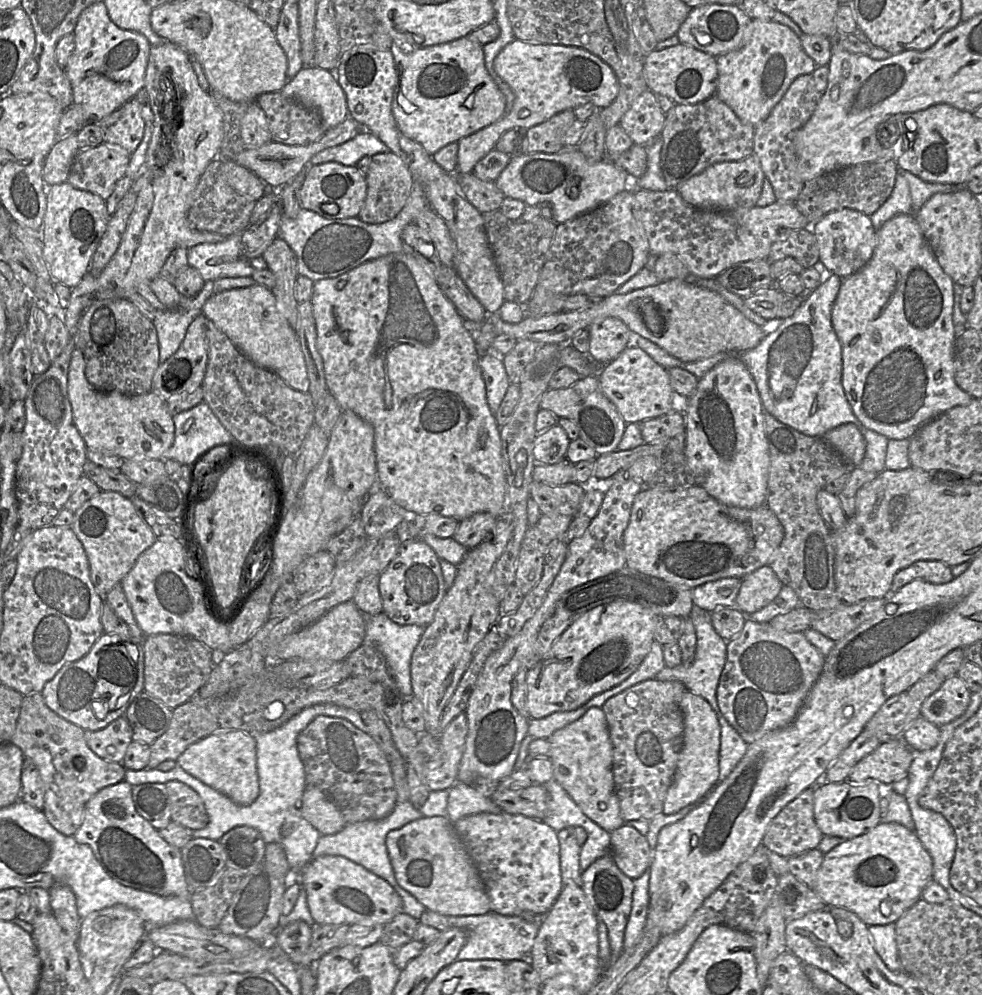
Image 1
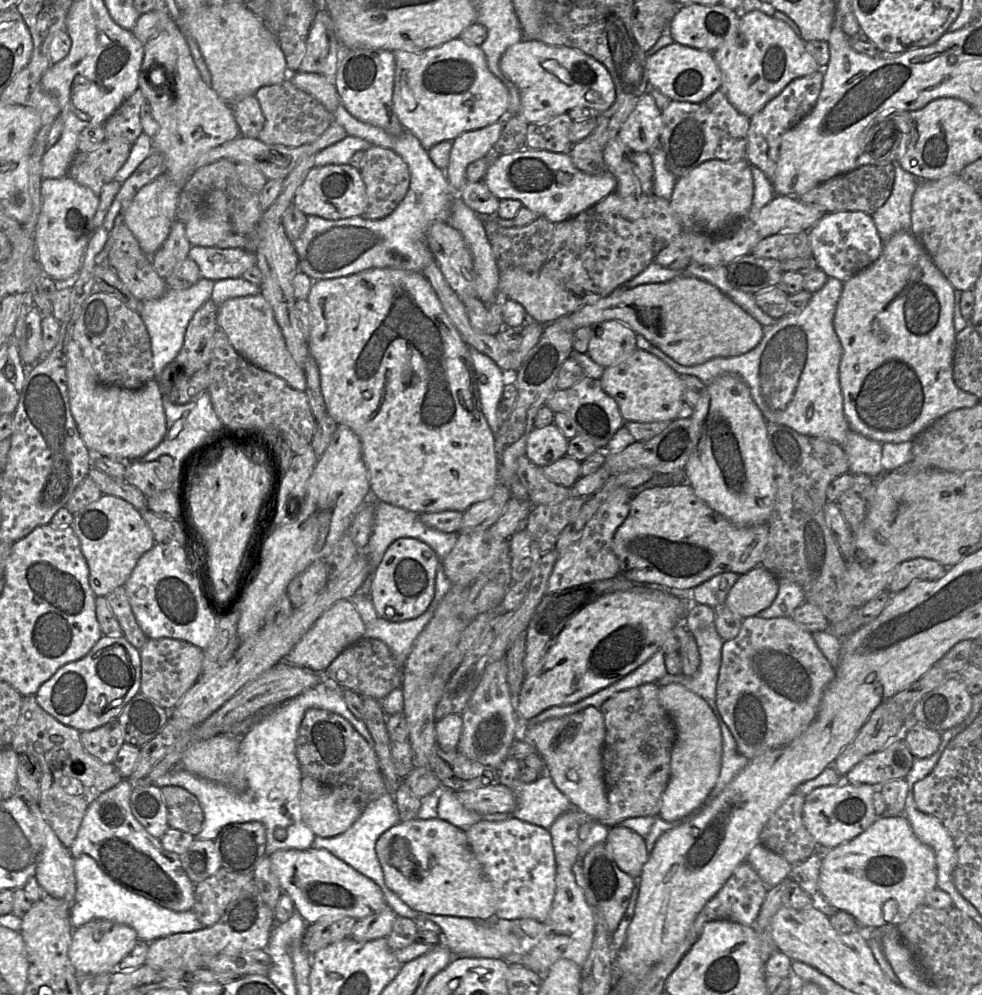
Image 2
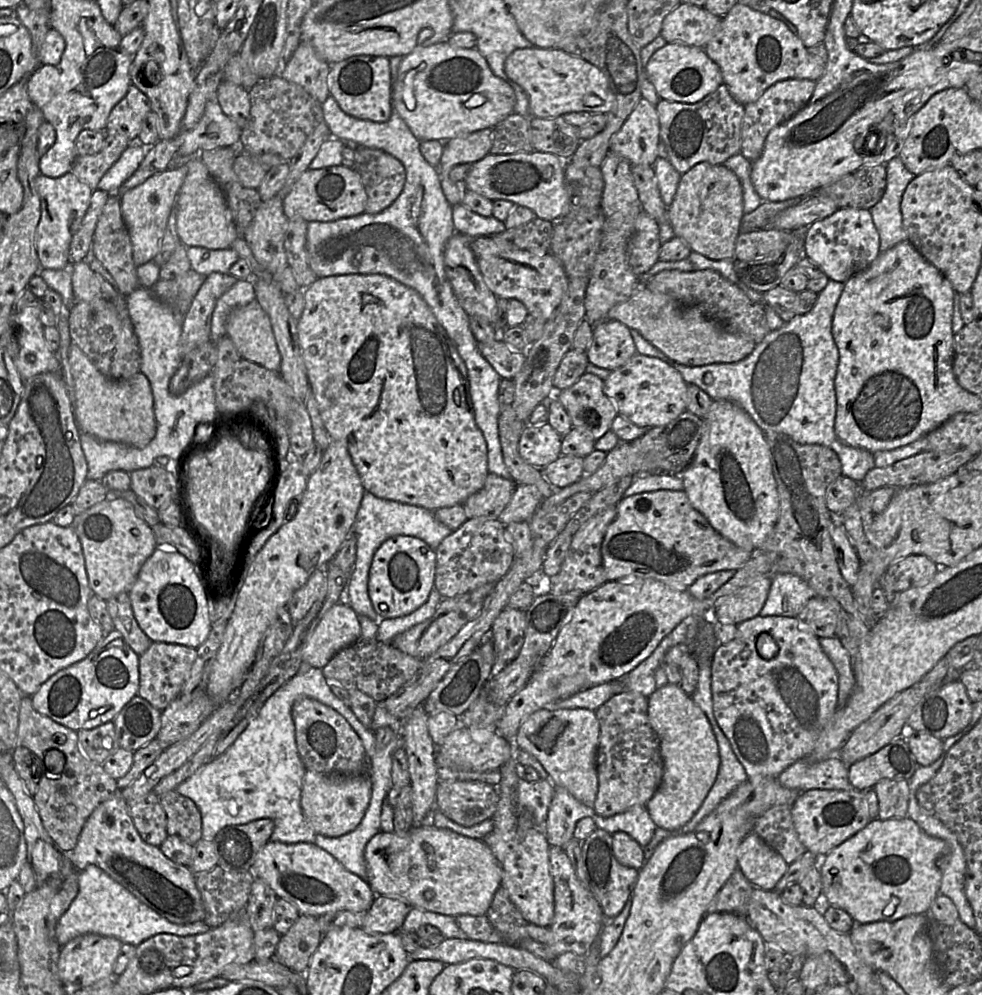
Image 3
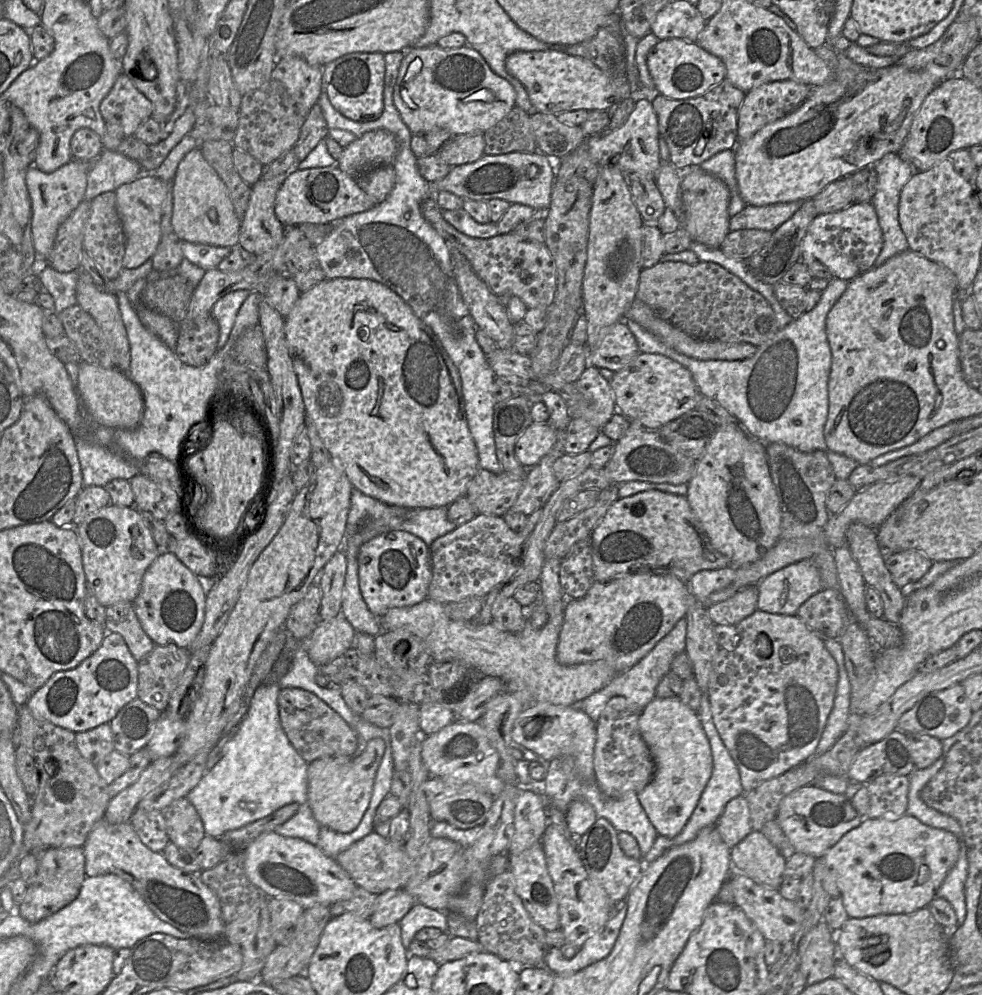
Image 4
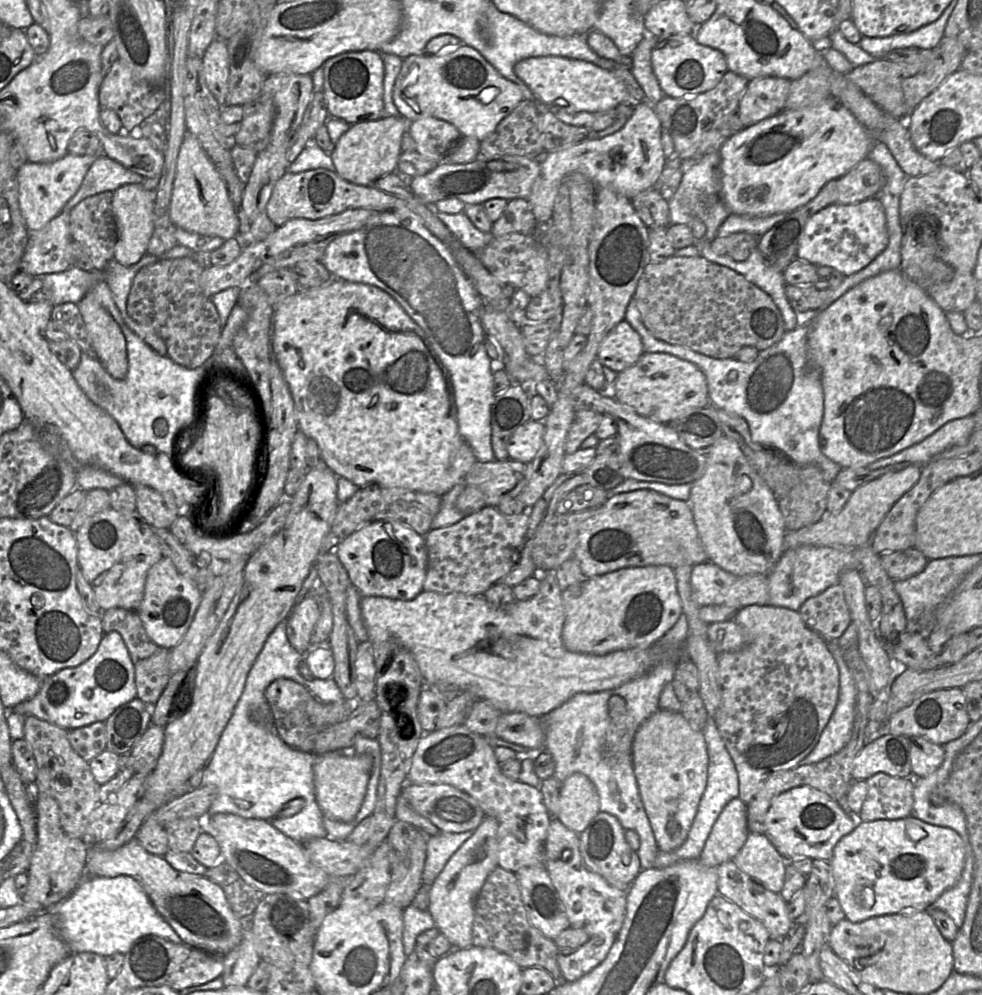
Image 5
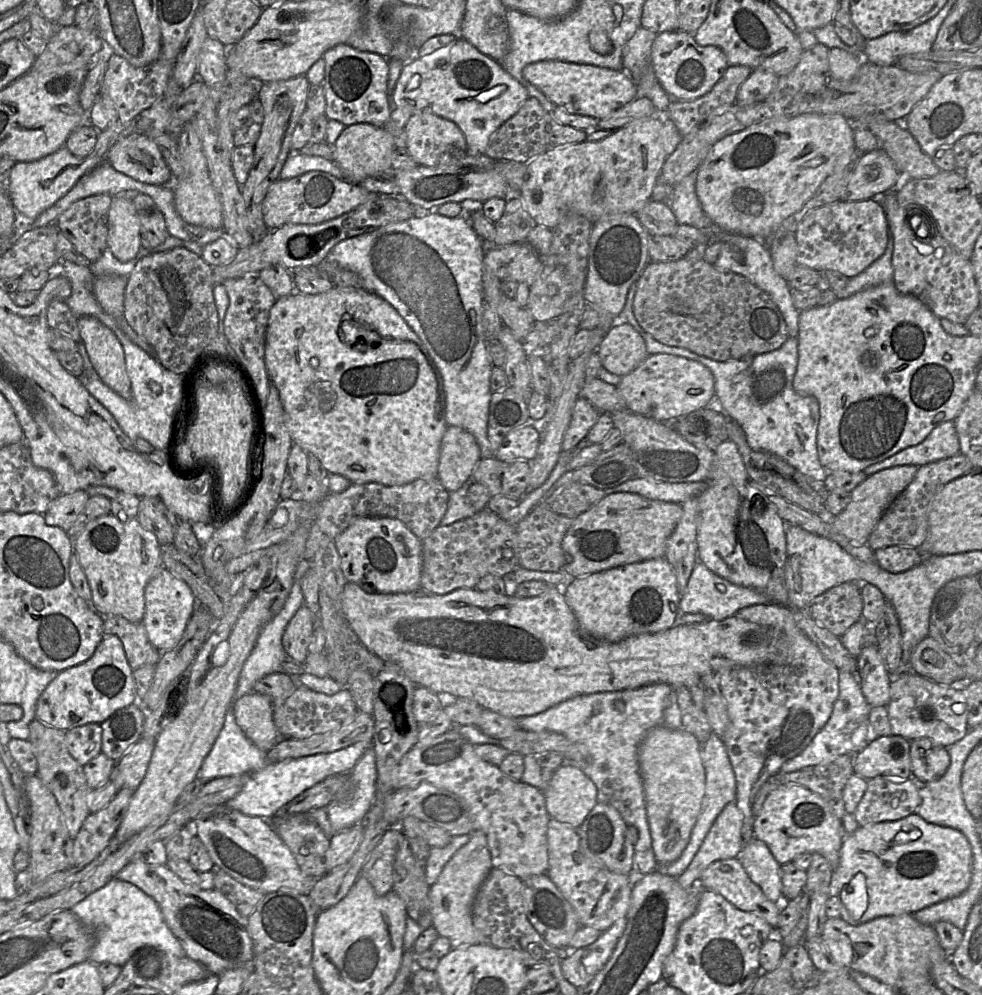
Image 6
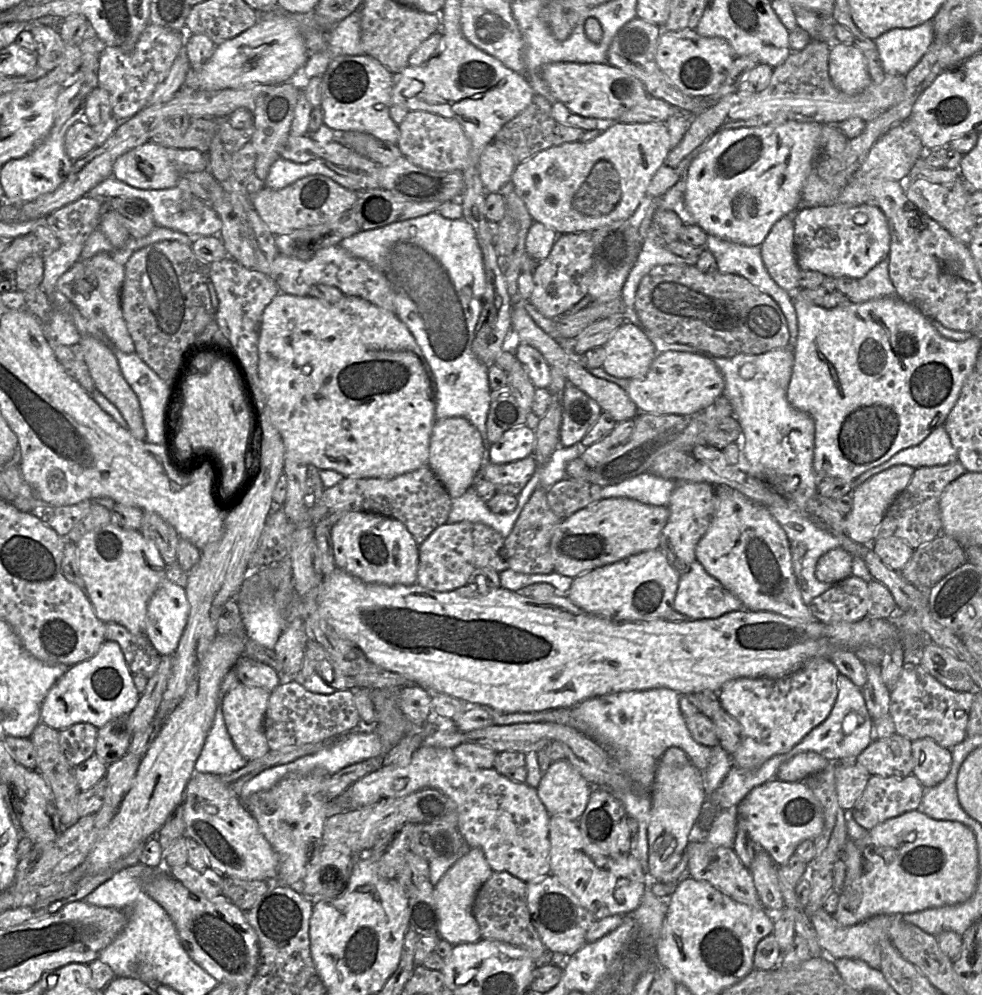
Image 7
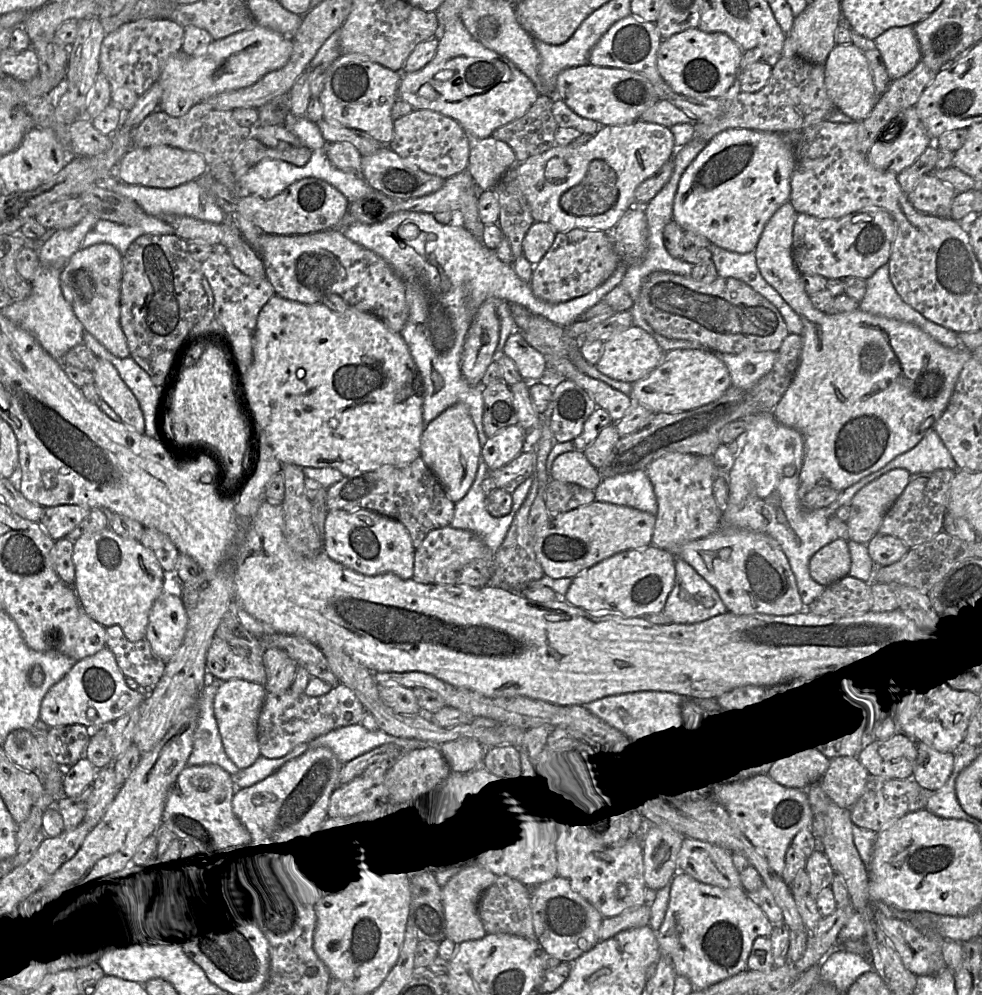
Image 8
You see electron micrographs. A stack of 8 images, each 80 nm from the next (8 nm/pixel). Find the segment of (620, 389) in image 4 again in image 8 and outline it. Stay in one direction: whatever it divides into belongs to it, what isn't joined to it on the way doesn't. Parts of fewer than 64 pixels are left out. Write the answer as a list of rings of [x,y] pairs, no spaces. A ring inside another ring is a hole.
[[[673,349],[646,377],[632,383],[630,397],[653,413],[671,413],[696,409],[717,400],[731,386],[725,363],[708,349]]]

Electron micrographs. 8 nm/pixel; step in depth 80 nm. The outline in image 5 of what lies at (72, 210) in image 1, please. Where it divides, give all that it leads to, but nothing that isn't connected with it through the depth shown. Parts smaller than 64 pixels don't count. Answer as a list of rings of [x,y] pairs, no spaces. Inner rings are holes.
[[[66,154],[54,162],[26,162],[17,169],[19,187],[19,206],[30,232],[43,228],[56,217],[68,200],[75,195],[81,183],[95,160],[104,154],[78,156]]]

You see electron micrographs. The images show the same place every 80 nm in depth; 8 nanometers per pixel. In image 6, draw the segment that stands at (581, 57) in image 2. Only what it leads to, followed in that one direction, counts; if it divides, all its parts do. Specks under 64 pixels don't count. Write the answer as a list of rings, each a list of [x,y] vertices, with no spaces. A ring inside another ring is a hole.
[[[543,60],[526,65],[523,77],[538,88],[555,106],[565,108],[570,114],[579,114],[601,120],[614,111],[632,102],[638,95],[637,84],[625,71],[615,71],[589,64],[577,64],[559,60]]]

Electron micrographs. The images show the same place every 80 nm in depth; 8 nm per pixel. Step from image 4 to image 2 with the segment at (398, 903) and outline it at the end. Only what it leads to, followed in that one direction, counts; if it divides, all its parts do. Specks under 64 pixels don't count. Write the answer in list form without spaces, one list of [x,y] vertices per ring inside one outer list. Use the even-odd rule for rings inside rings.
[[[386,905],[382,910],[357,920],[349,938],[361,942],[386,938],[396,917],[393,909]]]

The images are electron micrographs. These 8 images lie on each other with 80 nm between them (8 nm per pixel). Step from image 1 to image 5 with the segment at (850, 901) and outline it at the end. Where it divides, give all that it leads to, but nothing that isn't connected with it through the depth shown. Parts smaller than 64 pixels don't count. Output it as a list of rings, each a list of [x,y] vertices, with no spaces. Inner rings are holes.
[[[912,815],[901,819],[887,820],[879,819],[874,821],[860,822],[850,833],[843,836],[835,845],[833,855],[829,861],[832,867],[833,877],[835,881],[834,896],[839,901],[845,919],[858,923],[871,917],[897,914],[897,913],[914,913],[926,910],[944,891],[954,886],[962,873],[965,862],[965,846],[960,835],[951,828],[941,827],[926,823]]]

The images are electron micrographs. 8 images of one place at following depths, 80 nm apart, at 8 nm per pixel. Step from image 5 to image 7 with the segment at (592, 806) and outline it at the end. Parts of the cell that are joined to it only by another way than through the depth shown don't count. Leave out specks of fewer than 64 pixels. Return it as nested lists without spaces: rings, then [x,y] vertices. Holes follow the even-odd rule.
[[[567,760],[557,761],[542,775],[537,795],[550,816],[562,816],[577,822],[585,811],[593,786]]]

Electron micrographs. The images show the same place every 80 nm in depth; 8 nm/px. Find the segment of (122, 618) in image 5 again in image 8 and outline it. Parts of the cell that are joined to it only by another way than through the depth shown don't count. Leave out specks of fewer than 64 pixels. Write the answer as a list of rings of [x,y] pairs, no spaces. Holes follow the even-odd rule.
[[[118,625],[106,628],[106,646],[115,656],[116,663],[125,678],[134,679],[142,690],[151,690],[161,679],[166,668],[166,662],[157,657],[146,638],[137,641],[129,641]]]

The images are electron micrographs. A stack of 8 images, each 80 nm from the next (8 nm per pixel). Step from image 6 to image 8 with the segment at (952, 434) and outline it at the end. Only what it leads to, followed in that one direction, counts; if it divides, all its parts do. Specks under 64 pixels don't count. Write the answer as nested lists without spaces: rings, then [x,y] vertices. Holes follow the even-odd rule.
[[[934,429],[908,451],[896,456],[881,469],[874,472],[878,477],[896,468],[907,470],[911,475],[933,472],[940,469],[957,470],[951,454]]]

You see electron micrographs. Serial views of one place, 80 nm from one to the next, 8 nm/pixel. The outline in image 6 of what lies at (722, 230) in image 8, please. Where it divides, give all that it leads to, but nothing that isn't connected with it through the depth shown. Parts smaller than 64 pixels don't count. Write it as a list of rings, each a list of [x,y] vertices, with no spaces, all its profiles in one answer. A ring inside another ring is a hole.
[[[813,113],[764,121],[730,134],[714,144],[697,169],[696,194],[714,226],[765,243],[785,219],[803,207],[827,177],[855,159],[856,151],[853,121],[841,114]]]

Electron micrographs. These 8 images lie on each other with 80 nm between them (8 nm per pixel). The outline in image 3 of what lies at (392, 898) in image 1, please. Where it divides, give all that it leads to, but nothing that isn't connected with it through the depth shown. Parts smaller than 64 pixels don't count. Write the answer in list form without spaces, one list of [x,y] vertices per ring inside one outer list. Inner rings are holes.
[[[268,841],[258,852],[251,872],[265,881],[279,898],[294,904],[300,915],[319,918],[336,911],[367,912],[376,897],[365,879],[345,869],[330,853],[314,843]]]

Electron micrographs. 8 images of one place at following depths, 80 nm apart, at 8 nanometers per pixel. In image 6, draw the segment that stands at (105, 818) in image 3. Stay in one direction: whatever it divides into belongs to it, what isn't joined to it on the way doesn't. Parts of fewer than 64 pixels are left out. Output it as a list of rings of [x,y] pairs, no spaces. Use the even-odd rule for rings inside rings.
[[[142,857],[128,863],[115,877],[133,883],[157,903],[167,926],[181,944],[186,956],[202,964],[211,974],[220,976],[226,970],[253,962],[253,943],[247,932],[247,918],[240,915],[221,892],[216,889],[200,889],[181,880],[166,865],[149,864]]]

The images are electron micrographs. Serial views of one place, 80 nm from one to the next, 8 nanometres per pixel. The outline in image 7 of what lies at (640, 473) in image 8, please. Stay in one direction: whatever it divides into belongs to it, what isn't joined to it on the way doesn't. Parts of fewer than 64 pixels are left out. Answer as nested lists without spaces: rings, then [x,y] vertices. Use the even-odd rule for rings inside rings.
[[[646,471],[618,484],[602,487],[601,496],[602,499],[624,497],[644,504],[663,506],[668,504],[677,482]]]

